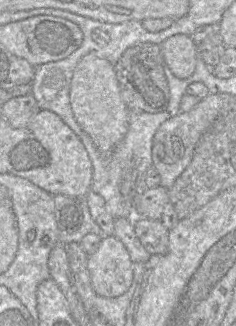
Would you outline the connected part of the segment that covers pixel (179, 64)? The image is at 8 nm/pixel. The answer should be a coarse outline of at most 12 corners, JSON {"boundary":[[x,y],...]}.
{"boundary":[[172,35],[160,47],[177,78],[194,73],[197,44]]}

